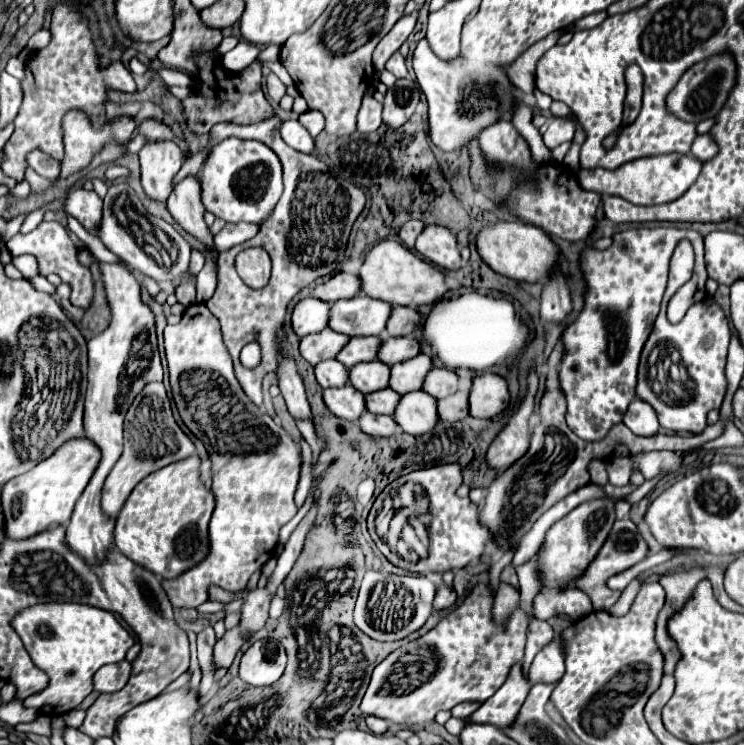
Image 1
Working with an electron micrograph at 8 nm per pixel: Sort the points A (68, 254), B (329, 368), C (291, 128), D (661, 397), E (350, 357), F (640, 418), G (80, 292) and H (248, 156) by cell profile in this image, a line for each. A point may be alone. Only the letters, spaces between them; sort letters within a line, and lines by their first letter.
A G
B
C
D
E
F
H

